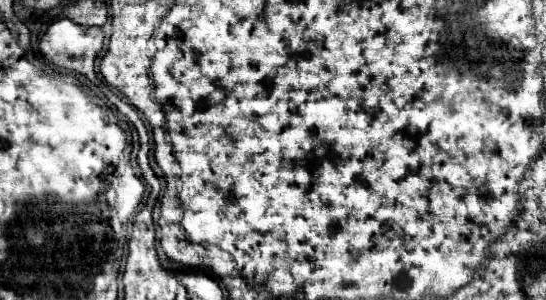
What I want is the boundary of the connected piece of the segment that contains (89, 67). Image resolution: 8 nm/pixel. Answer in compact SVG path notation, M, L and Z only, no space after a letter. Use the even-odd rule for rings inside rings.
M67 18L53 22L45 32L45 38L40 40L39 43L39 52L49 62L53 62L59 68L83 74L83 76L92 82L95 82L97 79L94 66L95 59L97 58L97 54L101 52L101 48L103 48L103 30L101 28L97 28L97 26L95 28L77 26L71 20L67 20Z

